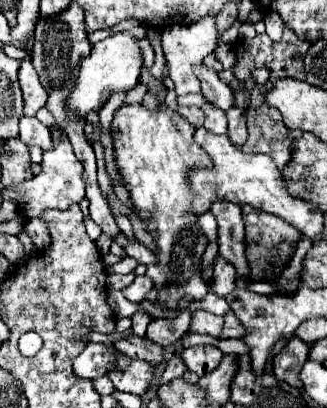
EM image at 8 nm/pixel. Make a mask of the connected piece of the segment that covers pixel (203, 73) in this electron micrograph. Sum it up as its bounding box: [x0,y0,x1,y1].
[195,65,234,111]

